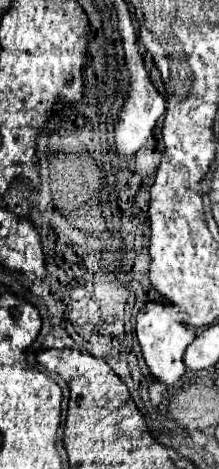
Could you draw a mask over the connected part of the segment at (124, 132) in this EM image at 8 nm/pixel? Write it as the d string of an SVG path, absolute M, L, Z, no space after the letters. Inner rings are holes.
M127 39L125 63L127 63L127 69L131 73L131 87L129 87L129 93L127 93L127 101L123 105L123 113L119 115L119 121L115 125L115 143L117 143L119 155L131 155L131 153L139 151L145 145L147 137L151 135L157 119L165 113L165 97L161 97L161 93L155 89L155 85L149 79L149 71L143 63L143 55L137 49L137 39L133 39L131 43ZM133 63L139 65L137 71L135 71Z

